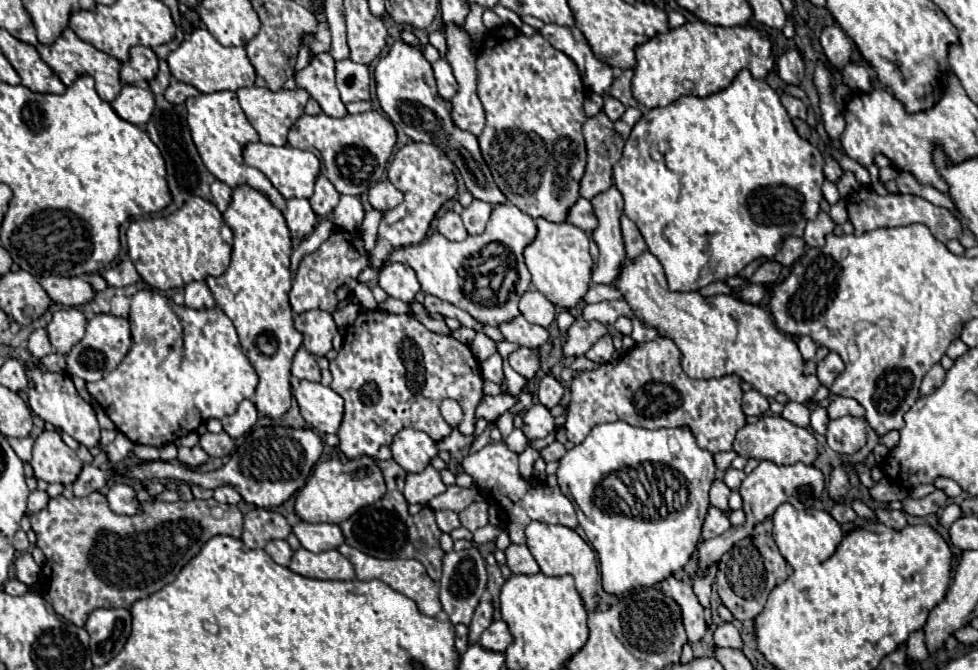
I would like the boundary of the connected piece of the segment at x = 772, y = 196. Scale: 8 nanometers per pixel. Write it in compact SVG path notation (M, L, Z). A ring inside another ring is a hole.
M742 70L742 72L734 78L734 82L732 82L728 88L724 88L722 92L710 94L710 96L706 96L706 98L698 98L698 96L682 96L682 98L678 98L676 102L672 102L670 106L648 110L648 112L636 122L636 126L632 128L632 134L630 134L630 138L626 140L626 146L624 146L622 158L620 158L620 162L614 166L614 176L612 176L612 178L614 178L614 186L620 190L622 198L624 198L624 214L626 214L626 216L638 226L638 230L642 232L642 236L644 236L644 240L646 240L646 244L648 244L648 250L660 260L660 264L662 264L662 268L664 268L664 272L666 272L666 278L668 278L668 286L670 286L670 290L676 290L676 292L684 292L684 290L686 290L686 292L688 292L688 290L700 290L700 288L704 288L704 286L708 286L708 284L712 284L712 282L726 282L728 278L740 274L740 272L744 270L744 266L750 264L752 260L756 260L756 258L772 258L772 256L778 252L778 248L780 248L780 244L784 242L784 238L790 238L790 236L802 236L802 234L804 234L804 226L806 226L806 222L812 220L812 218L816 218L816 214L818 214L818 210L820 210L820 202L822 202L822 184L824 184L824 172L822 172L822 166L824 166L824 158L822 158L820 150L814 148L808 140L804 140L804 138L796 132L796 128L794 128L794 124L792 124L792 120L790 120L786 108L780 104L778 94L766 84L766 80L756 80L756 78L752 78L752 74L750 74L748 70Z

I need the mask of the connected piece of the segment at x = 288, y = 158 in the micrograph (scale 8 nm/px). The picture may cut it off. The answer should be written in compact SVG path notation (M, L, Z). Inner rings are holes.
M256 142L256 144L248 144L244 148L244 162L248 166L258 168L274 184L274 188L278 188L278 192L284 198L292 198L292 196L310 198L314 194L314 182L320 174L320 160L312 152L304 152L304 150L298 150L292 146L276 148L276 146Z

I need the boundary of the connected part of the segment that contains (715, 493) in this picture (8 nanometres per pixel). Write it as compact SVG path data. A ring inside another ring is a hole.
M718 478L714 484L712 484L712 490L710 490L710 504L722 512L728 514L728 496L730 496L730 490L728 486Z

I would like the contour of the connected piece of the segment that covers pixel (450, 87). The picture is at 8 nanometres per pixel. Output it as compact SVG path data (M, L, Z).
M440 58L436 64L432 64L434 68L434 76L436 76L436 82L438 82L438 94L444 98L444 100L452 100L454 94L458 92L458 82L452 74L452 68L450 64Z

